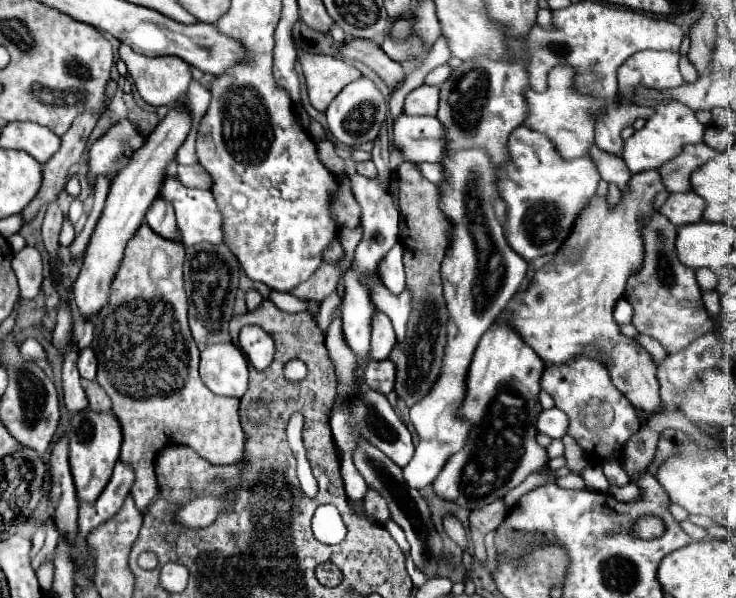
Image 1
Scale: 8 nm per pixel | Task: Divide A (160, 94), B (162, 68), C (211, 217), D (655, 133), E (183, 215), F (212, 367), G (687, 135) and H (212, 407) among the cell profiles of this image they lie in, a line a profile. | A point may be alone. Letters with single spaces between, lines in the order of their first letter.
A B
C E
D G
F
H

